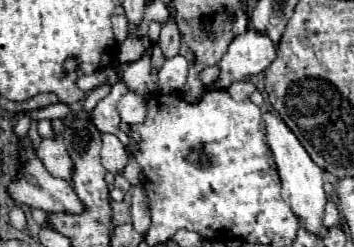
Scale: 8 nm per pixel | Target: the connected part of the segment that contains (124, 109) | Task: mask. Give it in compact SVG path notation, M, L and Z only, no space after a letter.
M128 92L120 102L118 102L118 112L122 122L134 126L134 124L142 124L146 120L146 102L142 96Z

